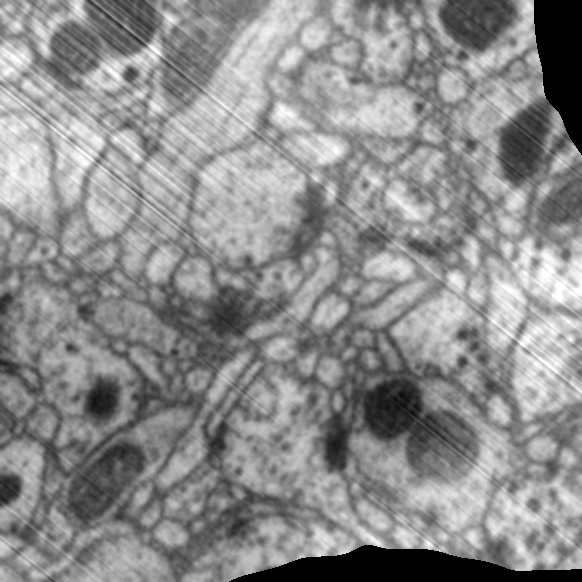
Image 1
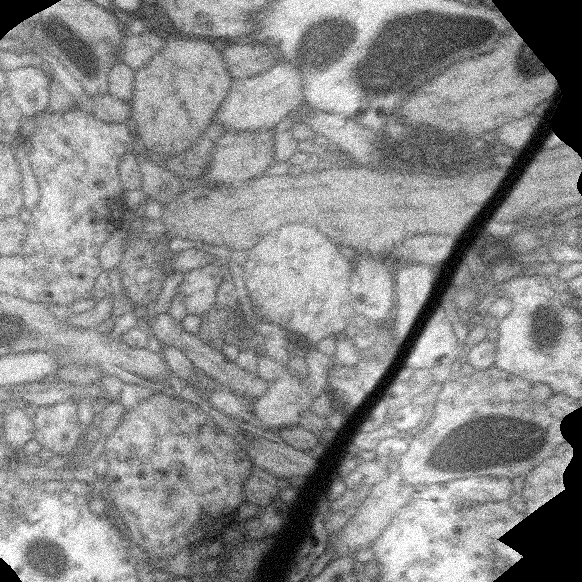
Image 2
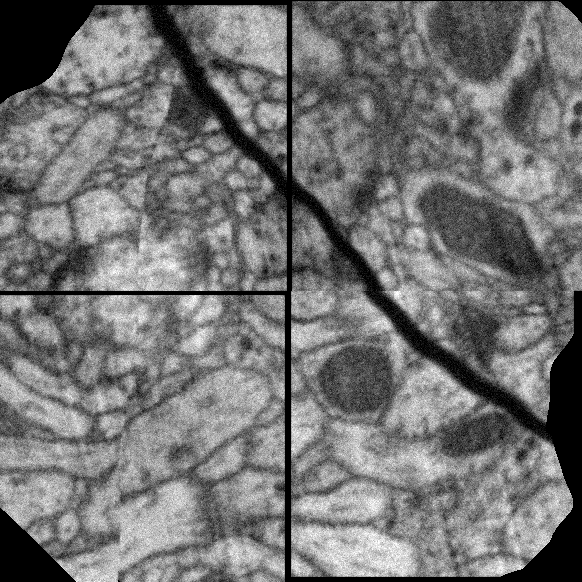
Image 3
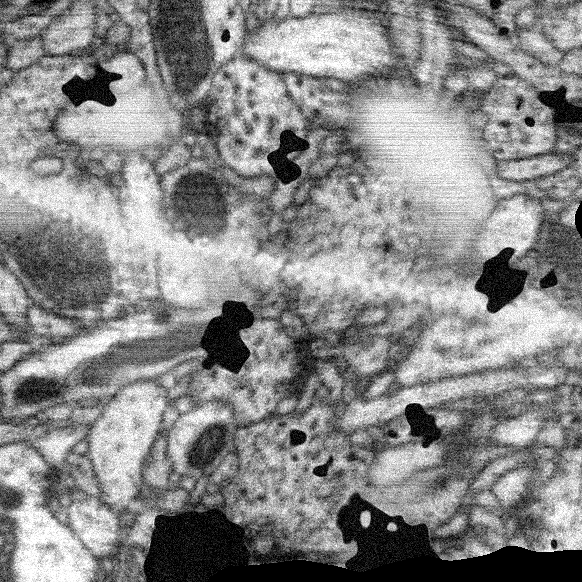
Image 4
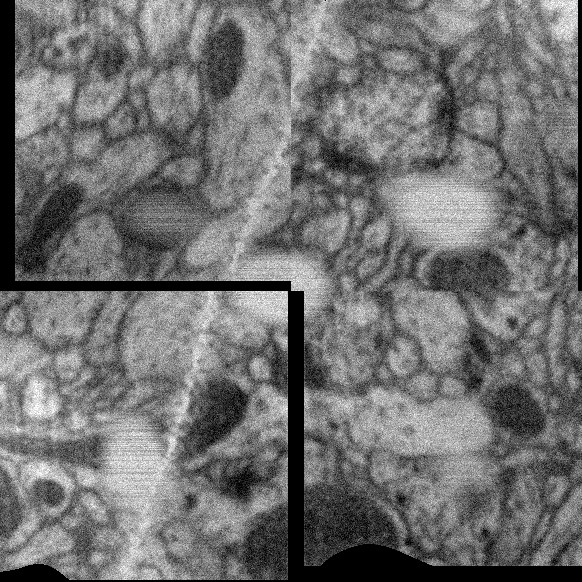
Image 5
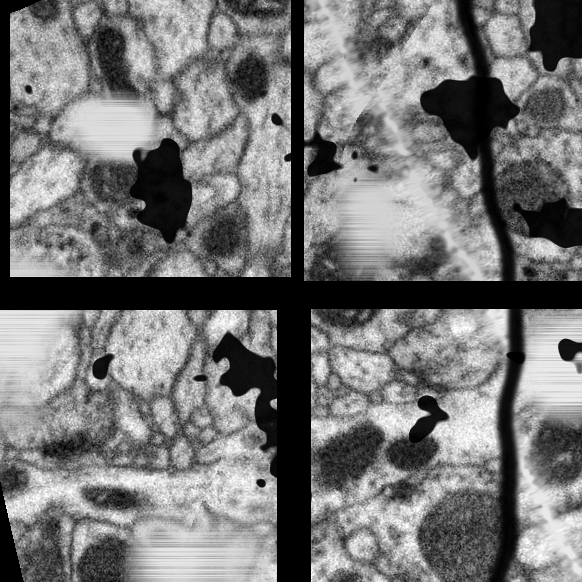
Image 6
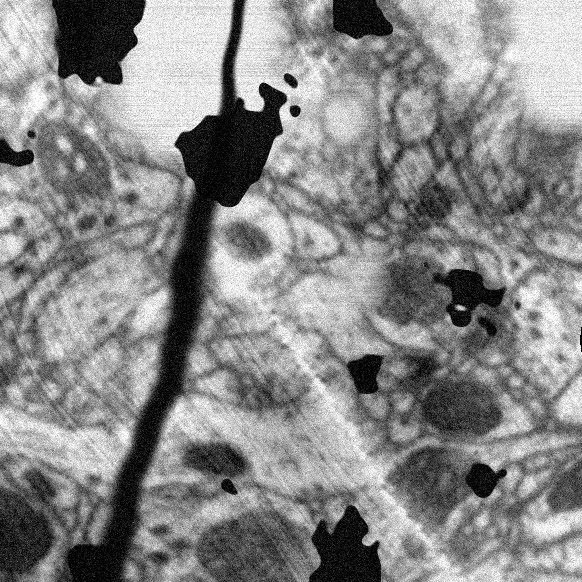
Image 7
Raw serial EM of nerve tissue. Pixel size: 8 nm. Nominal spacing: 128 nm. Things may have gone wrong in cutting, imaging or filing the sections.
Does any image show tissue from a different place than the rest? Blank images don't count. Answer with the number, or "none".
4

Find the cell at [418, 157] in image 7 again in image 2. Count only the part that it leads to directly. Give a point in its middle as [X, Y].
[427, 340]

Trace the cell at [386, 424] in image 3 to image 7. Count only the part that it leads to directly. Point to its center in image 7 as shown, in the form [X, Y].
[83, 314]

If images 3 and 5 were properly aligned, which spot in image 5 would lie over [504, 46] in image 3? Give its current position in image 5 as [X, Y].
[271, 573]

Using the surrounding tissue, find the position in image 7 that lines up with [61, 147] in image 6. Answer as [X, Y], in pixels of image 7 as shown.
[14, 105]

